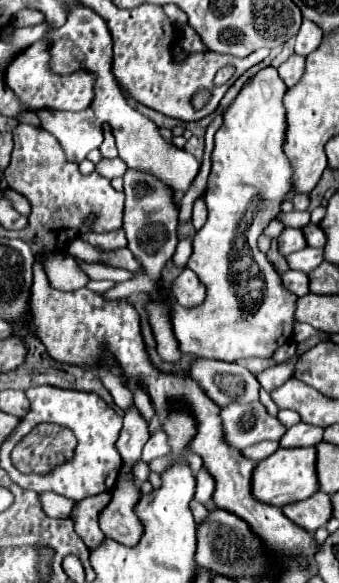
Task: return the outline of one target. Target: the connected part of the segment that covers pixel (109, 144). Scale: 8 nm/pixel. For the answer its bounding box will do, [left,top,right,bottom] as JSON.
[100,123,118,159]

